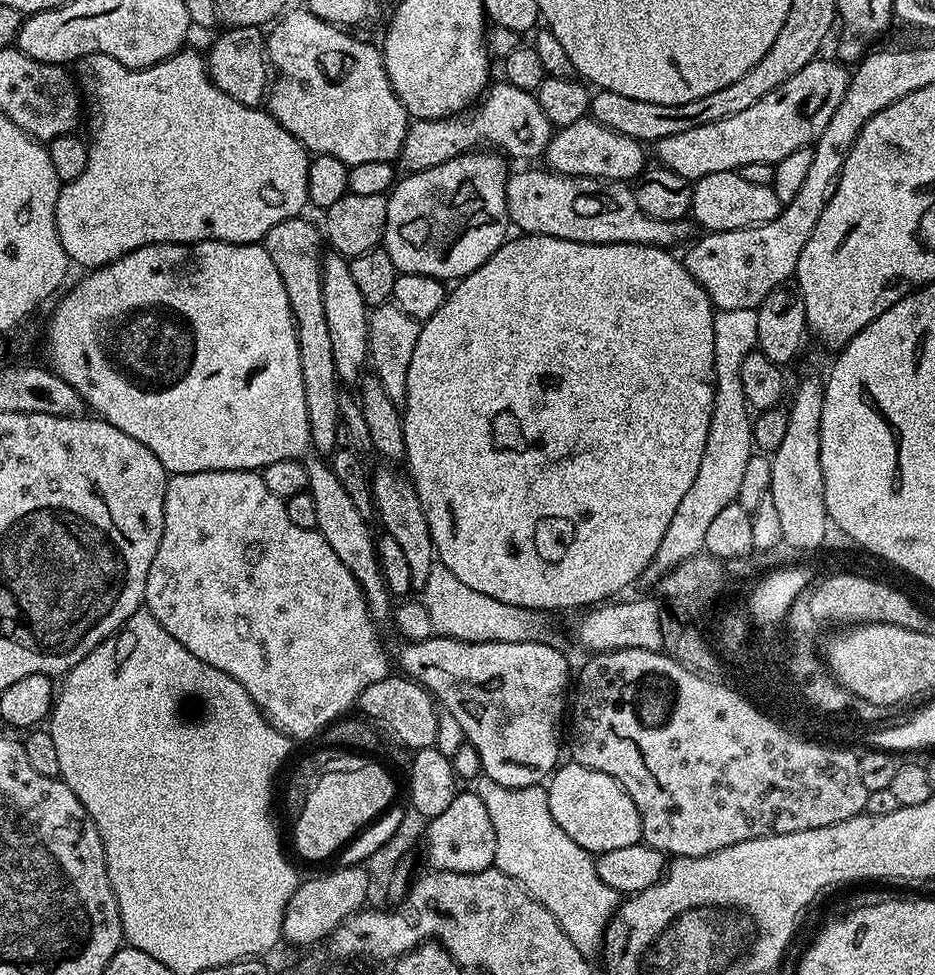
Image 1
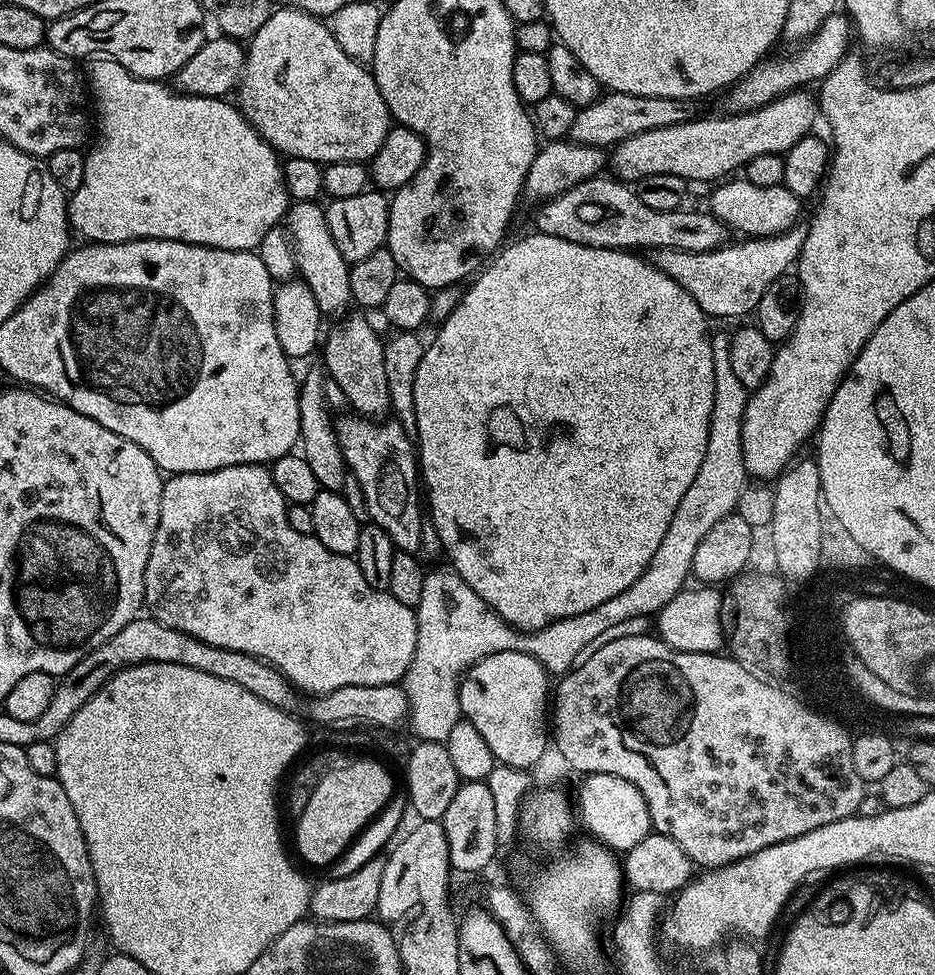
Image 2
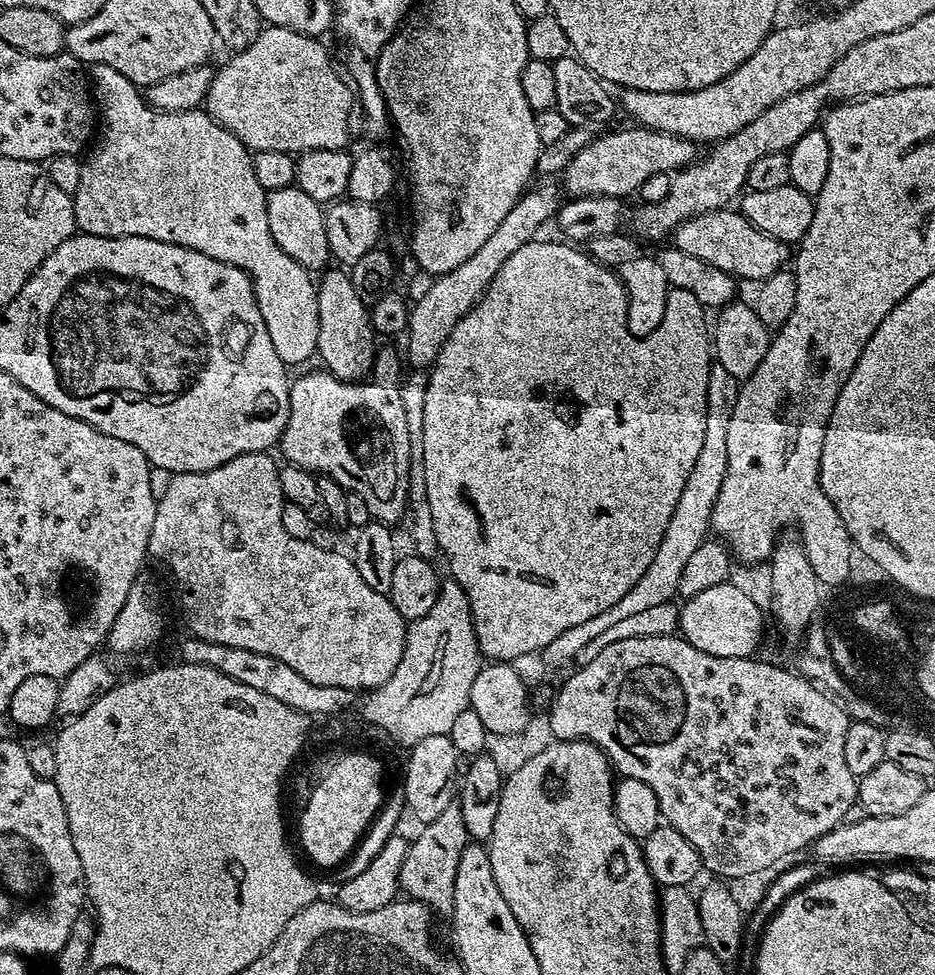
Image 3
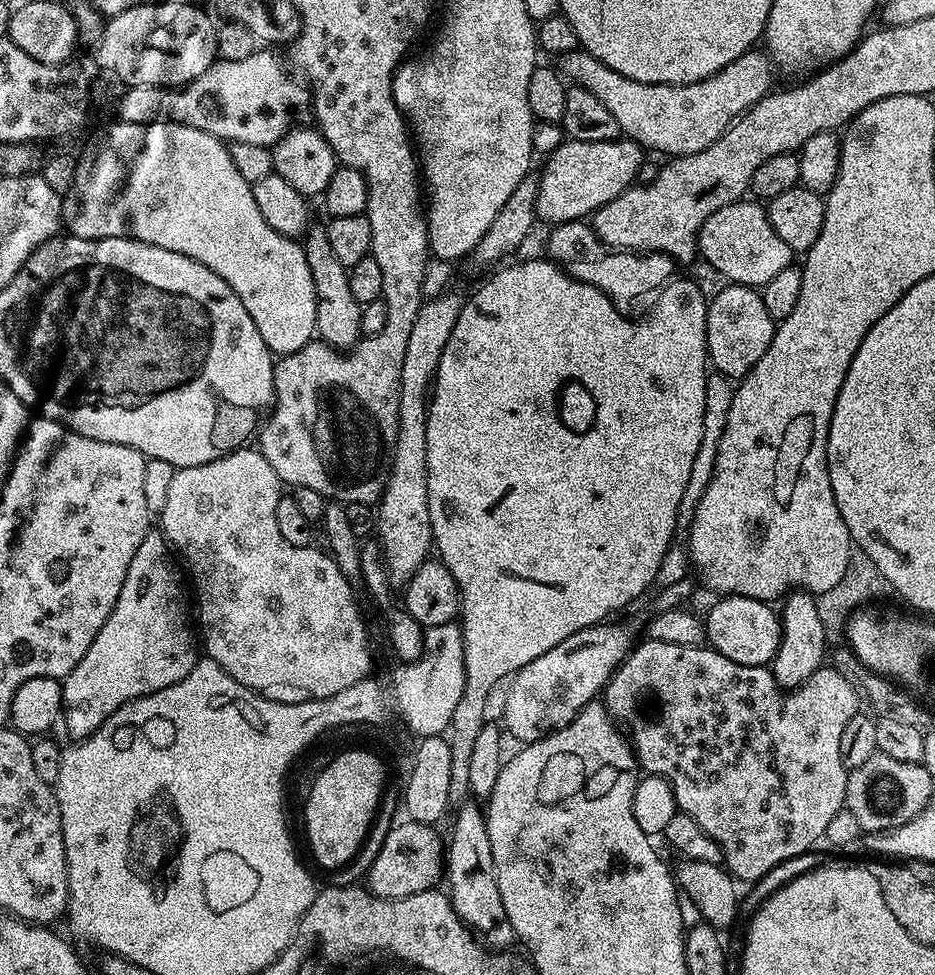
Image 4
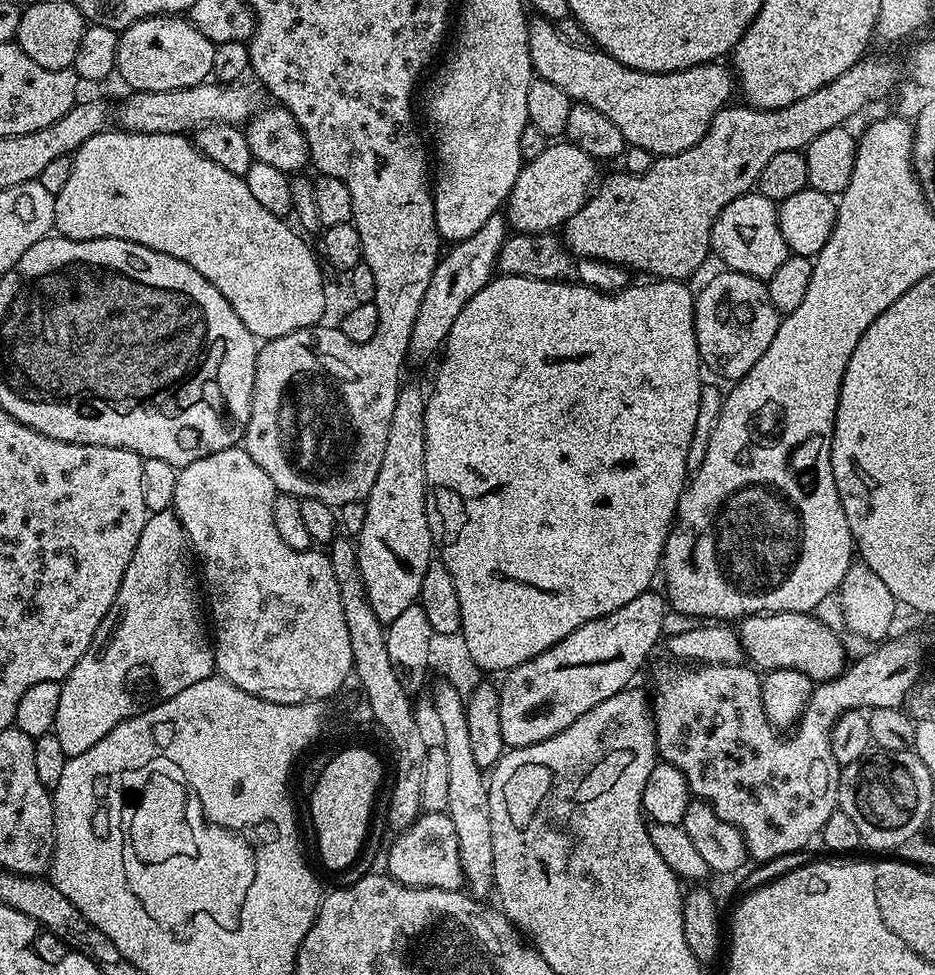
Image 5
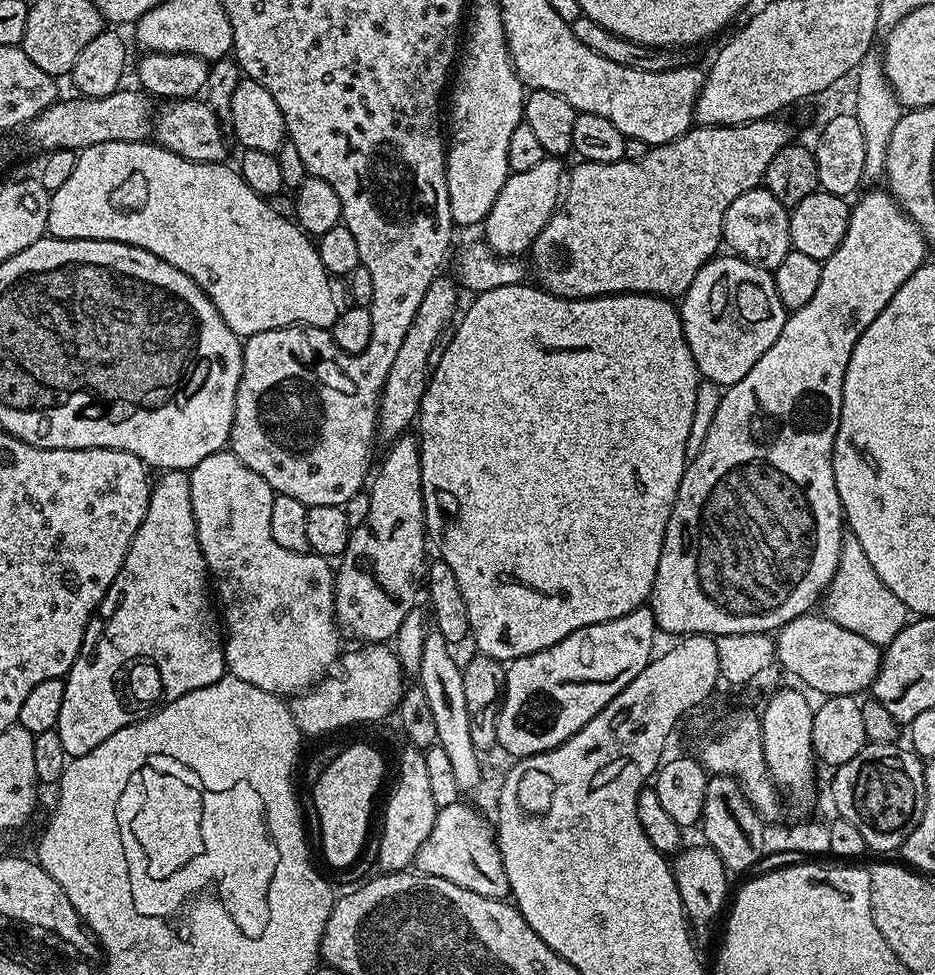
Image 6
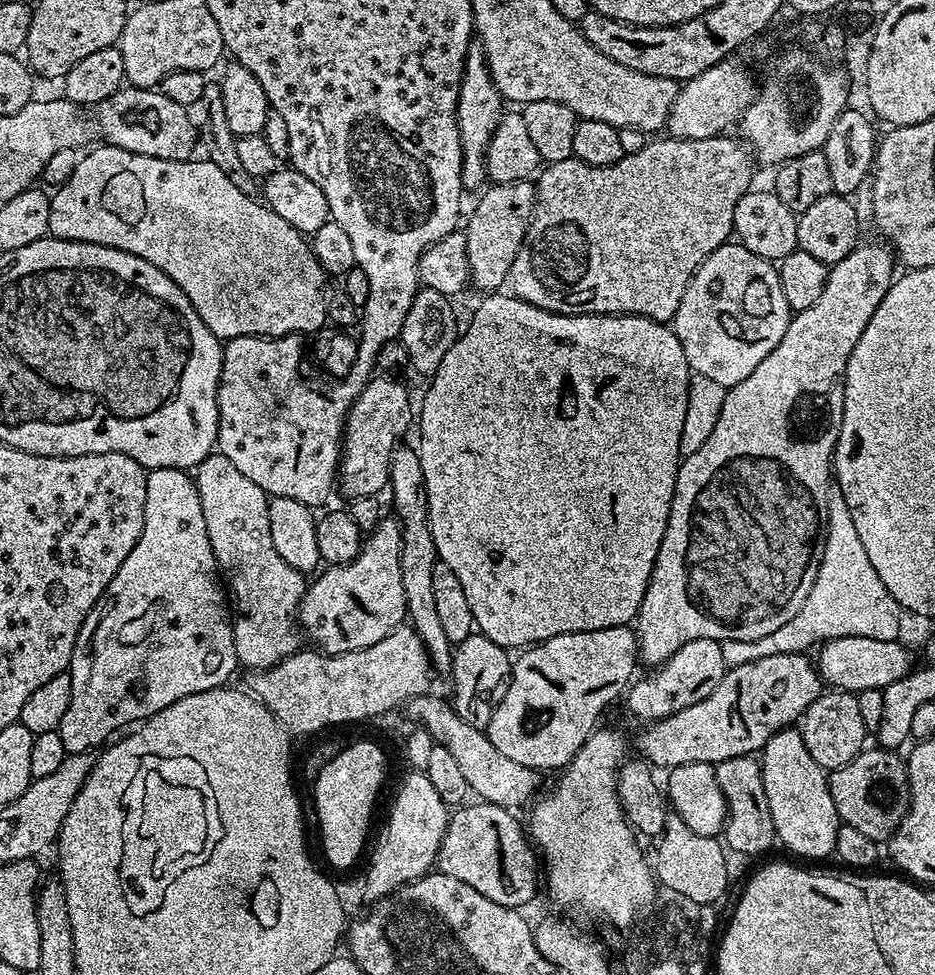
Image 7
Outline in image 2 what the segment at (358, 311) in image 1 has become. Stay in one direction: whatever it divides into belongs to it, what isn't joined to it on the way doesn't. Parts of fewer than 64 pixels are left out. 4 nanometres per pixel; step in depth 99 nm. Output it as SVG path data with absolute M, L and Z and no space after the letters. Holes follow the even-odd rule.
M315 200L295 201L286 213L286 231L296 252L299 279L303 280L310 294L314 294L314 302L318 302L321 317L343 317L349 311L348 304L353 303L348 273L350 265L342 258L338 245L330 235L330 226L326 226L324 208Z

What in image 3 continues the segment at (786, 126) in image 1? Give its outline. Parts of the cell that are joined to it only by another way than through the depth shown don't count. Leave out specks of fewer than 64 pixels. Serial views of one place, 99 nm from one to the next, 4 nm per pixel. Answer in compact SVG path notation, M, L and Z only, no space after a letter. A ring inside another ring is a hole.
M631 127L620 128L617 132L605 131L600 134L605 136L597 135L585 148L578 150L578 154L574 154L562 173L562 188L569 197L632 196L646 179L664 173L675 173L697 159L698 148L693 141L653 128Z

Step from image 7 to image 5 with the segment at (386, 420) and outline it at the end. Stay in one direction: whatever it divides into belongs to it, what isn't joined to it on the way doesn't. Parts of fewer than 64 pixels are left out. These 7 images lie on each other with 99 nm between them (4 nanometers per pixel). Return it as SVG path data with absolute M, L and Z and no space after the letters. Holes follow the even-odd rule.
M497 214L489 218L482 230L474 230L470 238L455 241L452 248L443 253L436 262L436 269L430 278L430 286L426 286L426 298L422 298L422 306L418 306L418 318L414 318L414 330L410 334L408 355L414 361L428 360L441 351L442 345L450 334L450 326L454 326L454 318L462 314L466 302L482 290L497 271L497 260L502 246L510 237L510 225L503 215Z

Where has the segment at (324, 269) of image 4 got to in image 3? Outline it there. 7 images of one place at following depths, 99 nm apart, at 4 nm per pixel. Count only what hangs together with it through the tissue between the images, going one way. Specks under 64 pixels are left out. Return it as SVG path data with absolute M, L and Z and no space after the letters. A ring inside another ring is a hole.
M340 266L329 267L319 277L316 297L318 298L318 346L316 347L318 360L324 363L321 365L334 378L349 382L363 381L371 373L372 363L376 361L378 351L378 337L376 331L372 329L372 314L369 305L364 304L362 298L358 298L351 275Z

